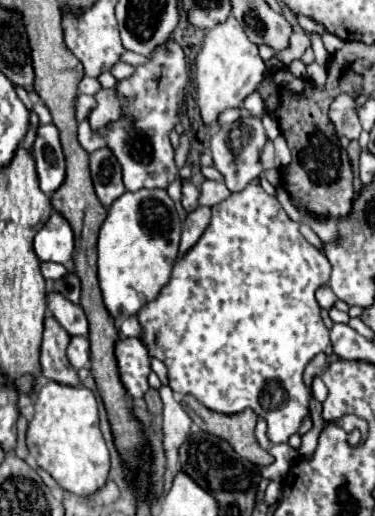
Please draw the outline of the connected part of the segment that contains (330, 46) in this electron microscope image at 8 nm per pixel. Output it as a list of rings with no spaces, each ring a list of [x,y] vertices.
[[[325,32],[325,34],[323,34],[323,44],[325,44],[327,52],[333,54],[333,52],[337,52],[337,48],[341,48],[345,42],[343,42],[339,36],[335,36],[335,34],[331,34],[331,32]]]

